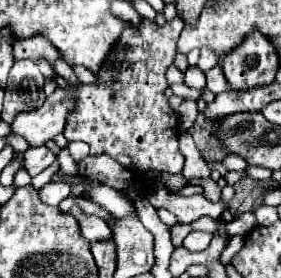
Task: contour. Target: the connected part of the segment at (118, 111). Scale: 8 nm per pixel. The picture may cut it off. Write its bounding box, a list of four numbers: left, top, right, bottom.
[56,17,184,181]

